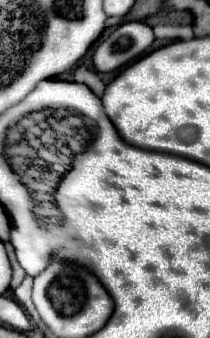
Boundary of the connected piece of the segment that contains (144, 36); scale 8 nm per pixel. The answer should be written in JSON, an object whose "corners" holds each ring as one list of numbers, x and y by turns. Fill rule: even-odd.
{"corners":[[140,21,122,23,110,37,102,39,94,51,94,67,100,73,116,71,144,53,154,41,152,27]]}

